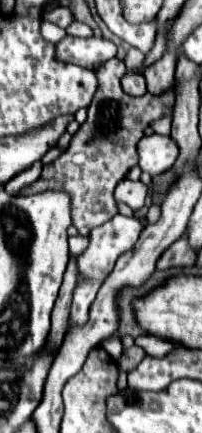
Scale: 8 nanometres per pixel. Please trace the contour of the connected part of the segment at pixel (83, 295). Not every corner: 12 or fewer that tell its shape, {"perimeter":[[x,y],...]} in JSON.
{"perimeter":[[115,215],[91,231],[77,257],[67,331],[89,321],[89,307],[113,265],[141,233],[137,217]]}

